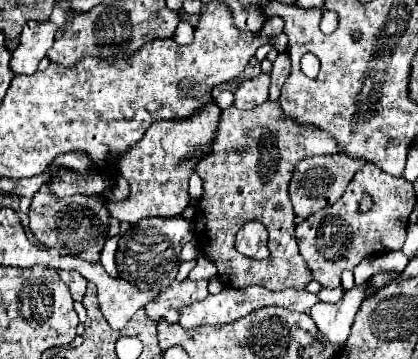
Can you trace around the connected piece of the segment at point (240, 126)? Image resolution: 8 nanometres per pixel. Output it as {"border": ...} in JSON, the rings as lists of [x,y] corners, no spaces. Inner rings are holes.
{"border":[[[267,100],[265,104],[253,110],[239,110],[233,106],[223,110],[221,120],[219,120],[217,138],[213,140],[211,152],[195,168],[195,172],[203,180],[203,198],[193,218],[193,232],[195,232],[199,252],[217,266],[217,278],[225,286],[247,288],[249,284],[257,284],[273,292],[279,292],[285,288],[303,290],[305,284],[309,284],[309,268],[301,260],[297,240],[295,240],[295,216],[293,216],[293,206],[287,194],[287,186],[289,186],[295,166],[303,158],[313,156],[313,154],[341,154],[341,152],[343,152],[341,146],[331,134],[321,132],[319,128],[313,128],[313,126],[303,126],[303,124],[297,124],[295,120],[289,120],[289,116],[281,112],[279,102]],[[249,220],[261,222],[268,230],[270,256],[267,260],[247,258],[239,254],[233,246],[239,228]]]}

